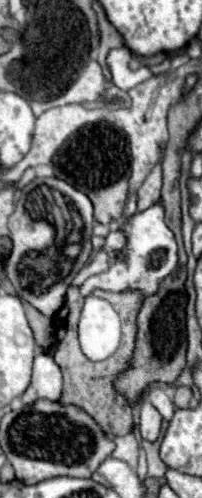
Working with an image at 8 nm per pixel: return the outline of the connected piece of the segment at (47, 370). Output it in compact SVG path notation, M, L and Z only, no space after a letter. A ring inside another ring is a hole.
M38 353L34 359L32 383L20 397L24 405L34 403L36 399L58 401L62 395L62 373L60 367L54 363L52 353Z

